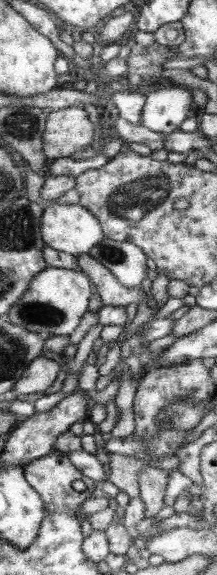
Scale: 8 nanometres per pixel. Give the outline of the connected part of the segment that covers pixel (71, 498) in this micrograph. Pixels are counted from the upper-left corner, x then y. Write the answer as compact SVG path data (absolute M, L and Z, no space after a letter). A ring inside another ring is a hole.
M56 448L54 452L43 456L41 459L34 459L33 462L24 465L23 468L26 480L33 485L33 488L40 493L41 499L45 501L45 511L47 513L66 512L77 516L79 520L89 518L90 514L80 511L79 508L86 498L92 497L92 491L96 488L97 482L88 478L88 476L84 476L81 469L78 469L69 459L67 453L60 452ZM74 480L83 480L86 489L82 492L75 490L72 487Z

